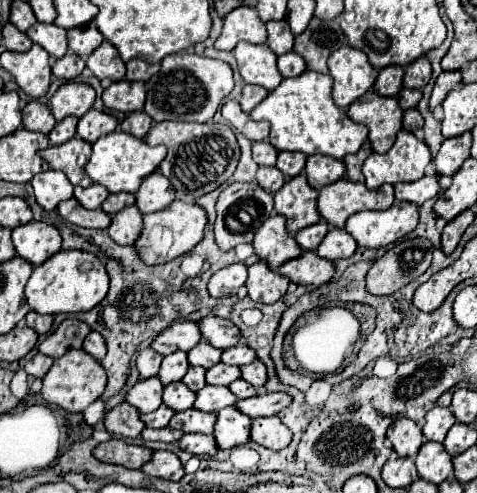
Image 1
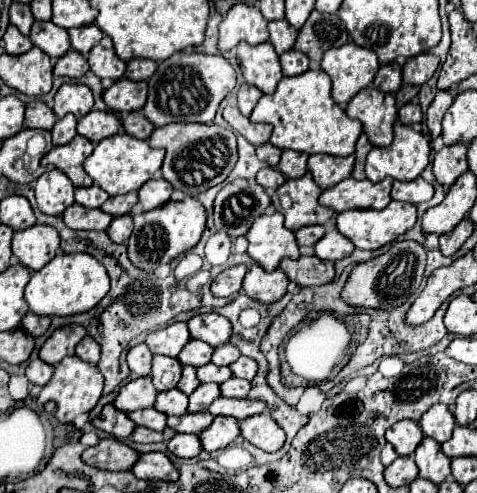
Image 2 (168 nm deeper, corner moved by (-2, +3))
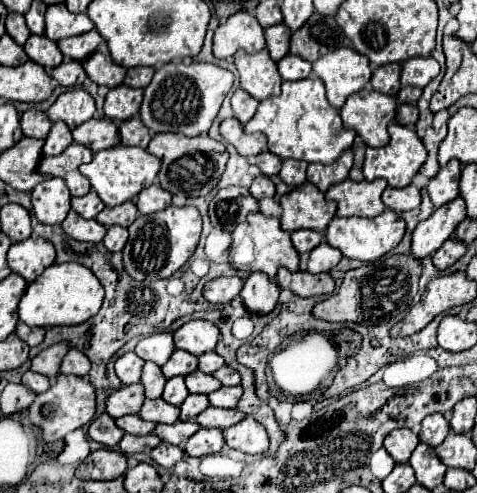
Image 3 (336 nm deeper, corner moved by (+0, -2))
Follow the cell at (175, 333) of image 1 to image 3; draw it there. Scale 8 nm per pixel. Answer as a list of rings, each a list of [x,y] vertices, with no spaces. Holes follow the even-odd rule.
[[[153,333],[149,337],[143,337],[135,347],[135,353],[143,361],[153,361],[159,367],[167,363],[173,351],[175,351],[175,345],[173,345],[171,333]]]

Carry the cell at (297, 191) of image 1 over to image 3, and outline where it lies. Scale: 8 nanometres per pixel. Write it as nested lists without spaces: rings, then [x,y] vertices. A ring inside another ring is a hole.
[[[305,183],[283,195],[281,207],[281,227],[289,233],[297,229],[325,231],[327,223],[335,217],[337,211],[337,203],[327,201],[313,183]]]

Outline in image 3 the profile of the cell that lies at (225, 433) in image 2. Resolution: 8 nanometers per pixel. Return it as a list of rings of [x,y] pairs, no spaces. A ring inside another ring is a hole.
[[[199,429],[193,437],[189,437],[183,445],[183,451],[189,457],[203,457],[211,453],[219,453],[225,445],[223,433],[219,429]]]

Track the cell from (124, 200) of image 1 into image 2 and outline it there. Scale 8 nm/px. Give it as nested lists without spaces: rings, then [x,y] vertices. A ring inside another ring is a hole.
[[[131,192],[131,194],[123,194],[123,196],[111,196],[101,206],[101,210],[111,216],[121,216],[121,214],[129,214],[135,204],[137,204],[137,192]]]

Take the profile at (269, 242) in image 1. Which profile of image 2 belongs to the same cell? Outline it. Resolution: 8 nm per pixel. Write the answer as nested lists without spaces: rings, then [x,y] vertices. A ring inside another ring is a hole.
[[[283,214],[259,216],[247,232],[249,256],[267,272],[275,270],[283,258],[297,260],[299,246],[291,230],[283,226]]]

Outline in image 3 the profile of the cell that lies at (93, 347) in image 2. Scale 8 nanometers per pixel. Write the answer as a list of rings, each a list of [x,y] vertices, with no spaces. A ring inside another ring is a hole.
[[[71,349],[71,351],[65,355],[65,359],[63,359],[61,367],[59,367],[59,373],[63,373],[63,375],[77,375],[77,377],[83,377],[83,375],[89,373],[89,367],[91,367],[89,359],[87,359],[81,351]]]

